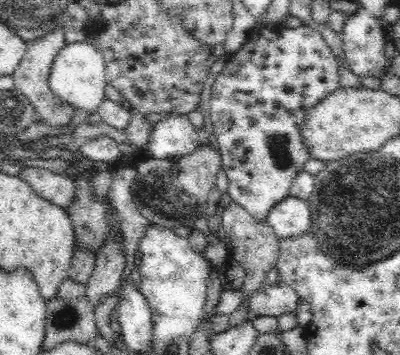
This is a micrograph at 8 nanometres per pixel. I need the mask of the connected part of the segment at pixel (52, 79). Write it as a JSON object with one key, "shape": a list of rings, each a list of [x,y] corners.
{"shape":[[[84,42],[69,43],[55,55],[49,71],[48,87],[52,95],[67,103],[75,111],[82,111],[86,115],[94,115],[104,101],[105,85],[103,57],[98,49],[92,47],[91,44]]]}

